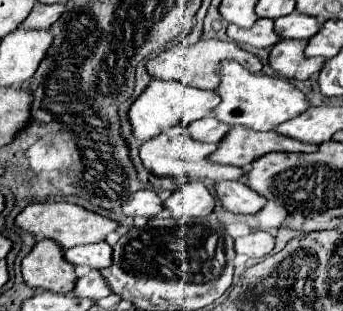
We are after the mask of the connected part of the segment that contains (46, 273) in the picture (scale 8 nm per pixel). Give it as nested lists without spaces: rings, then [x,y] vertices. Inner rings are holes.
[[[41,239],[21,263],[23,279],[33,289],[71,293],[77,279],[75,265],[65,263],[63,247],[53,239]]]

